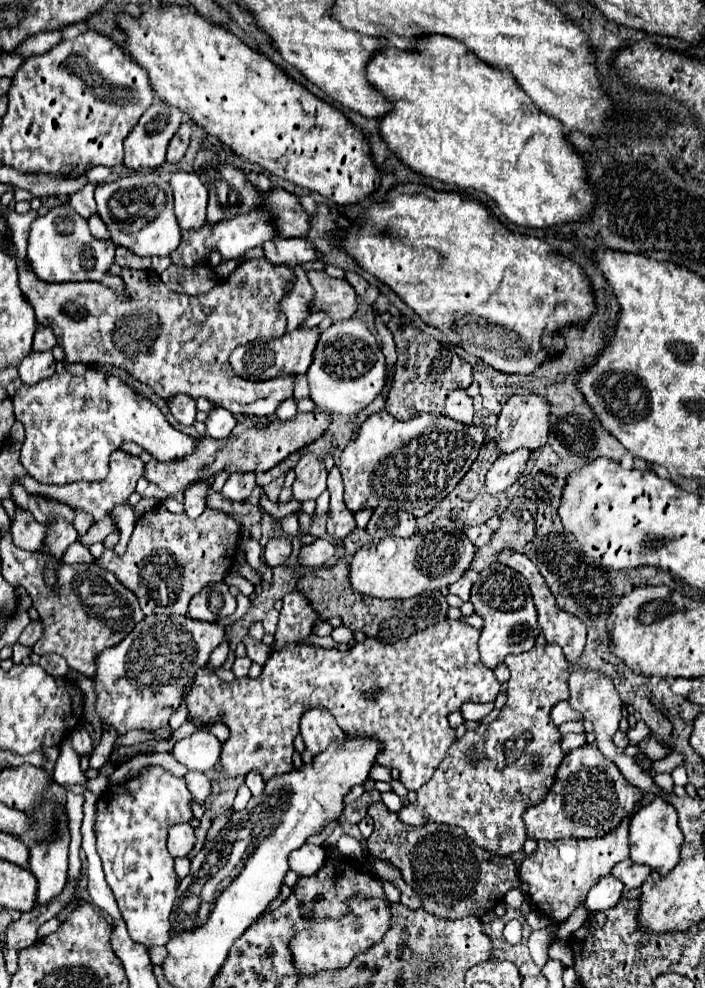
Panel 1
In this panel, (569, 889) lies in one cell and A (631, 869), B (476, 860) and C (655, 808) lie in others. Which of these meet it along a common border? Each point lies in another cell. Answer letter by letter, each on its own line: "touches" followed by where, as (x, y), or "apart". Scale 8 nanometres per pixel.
A: touches (618, 862)
B: touches (523, 880)
C: touches (627, 838)

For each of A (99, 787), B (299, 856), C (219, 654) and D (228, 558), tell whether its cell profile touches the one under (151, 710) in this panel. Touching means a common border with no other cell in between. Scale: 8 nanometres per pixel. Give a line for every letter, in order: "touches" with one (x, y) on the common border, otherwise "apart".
A: apart
B: apart
C: touches (212, 652)
D: touches (166, 614)

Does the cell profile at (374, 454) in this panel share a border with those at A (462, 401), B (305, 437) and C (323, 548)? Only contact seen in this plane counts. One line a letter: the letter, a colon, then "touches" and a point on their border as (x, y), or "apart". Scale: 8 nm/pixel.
A: touches (456, 420)
B: apart
C: apart

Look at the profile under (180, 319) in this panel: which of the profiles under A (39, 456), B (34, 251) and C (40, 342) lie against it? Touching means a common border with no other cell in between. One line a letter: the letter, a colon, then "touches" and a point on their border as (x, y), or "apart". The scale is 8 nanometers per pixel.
A: touches (83, 363)
B: touches (57, 282)
C: touches (52, 331)

